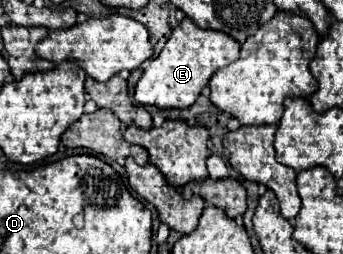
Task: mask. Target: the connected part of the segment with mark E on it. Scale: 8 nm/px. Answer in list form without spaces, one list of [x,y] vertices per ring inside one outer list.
[[[183,18],[171,32],[161,54],[149,62],[135,86],[137,104],[153,104],[159,108],[187,108],[195,102],[211,74],[239,56],[239,42],[219,30],[199,28],[191,18]]]

